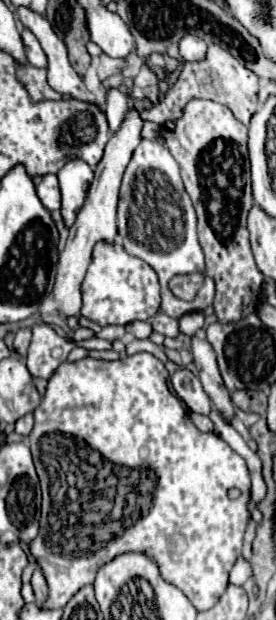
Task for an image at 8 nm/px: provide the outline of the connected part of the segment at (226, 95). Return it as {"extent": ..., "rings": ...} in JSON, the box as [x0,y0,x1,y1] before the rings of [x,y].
{"extent":[142,44,258,124],"rings":[[[210,44],[208,46],[208,54],[202,62],[186,62],[176,84],[166,92],[166,98],[158,104],[154,104],[150,110],[142,112],[144,120],[156,122],[156,124],[164,124],[170,120],[180,118],[180,114],[184,112],[184,106],[194,100],[194,98],[206,98],[206,100],[214,100],[218,104],[224,104],[232,110],[234,118],[240,120],[242,124],[250,124],[250,116],[258,110],[258,76],[252,74],[252,70],[248,70],[244,64],[240,64],[238,60],[232,58],[232,54],[228,54],[224,48]]]}

